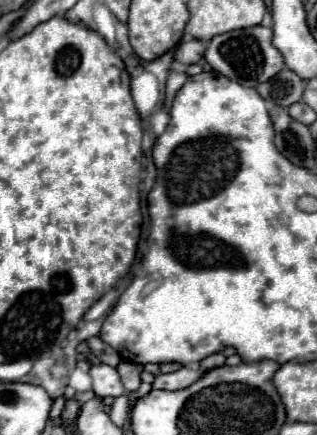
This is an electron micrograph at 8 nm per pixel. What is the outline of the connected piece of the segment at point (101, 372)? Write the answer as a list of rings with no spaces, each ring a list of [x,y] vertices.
[[[104,363],[92,365],[90,377],[92,377],[92,389],[98,397],[120,397],[124,393],[120,375],[110,365],[104,365]]]

